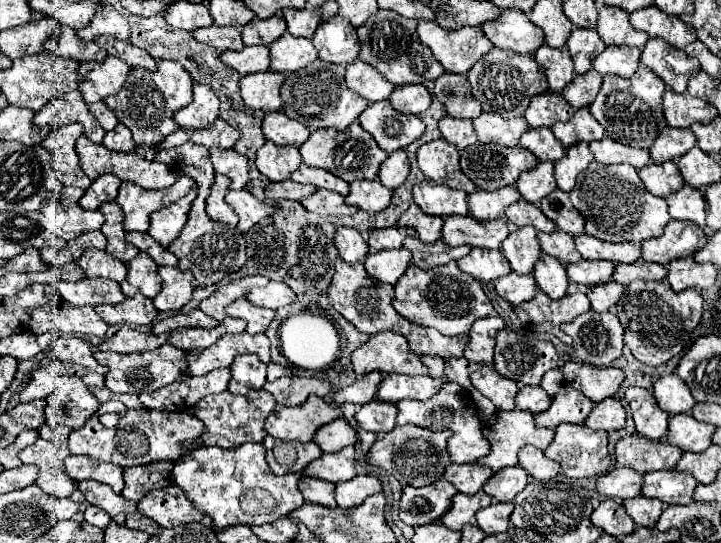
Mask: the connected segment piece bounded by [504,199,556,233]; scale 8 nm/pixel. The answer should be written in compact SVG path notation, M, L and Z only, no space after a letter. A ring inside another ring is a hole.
M520 199L514 205L506 207L504 213L506 213L510 225L514 225L514 227L532 225L536 231L544 231L544 233L552 233L556 229L556 225L542 215L542 211L536 203L528 203L524 199Z

